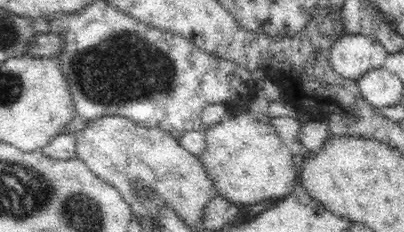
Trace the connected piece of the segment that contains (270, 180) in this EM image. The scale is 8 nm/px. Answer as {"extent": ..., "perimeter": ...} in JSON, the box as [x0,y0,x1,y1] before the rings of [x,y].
{"extent":[198,111,297,205],"perimeter":[[[249,111],[203,130],[206,148],[198,157],[219,195],[228,202],[254,205],[268,198],[284,198],[297,188],[297,158],[267,120],[252,118]]]}

